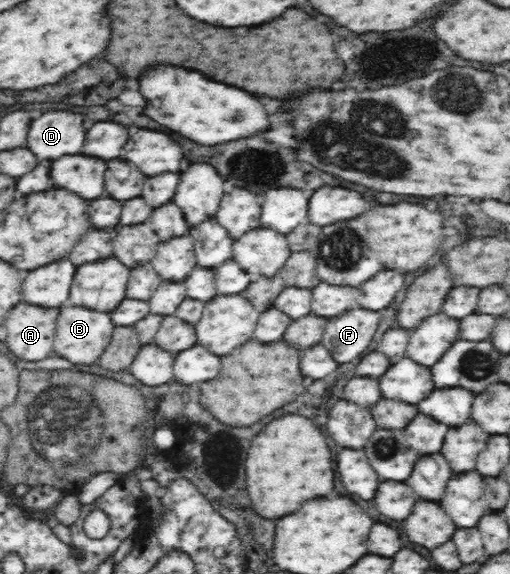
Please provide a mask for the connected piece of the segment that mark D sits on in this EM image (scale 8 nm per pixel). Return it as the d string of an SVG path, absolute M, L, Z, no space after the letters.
M45 111L29 125L27 147L39 159L57 159L67 153L81 153L85 141L83 117L67 111Z

